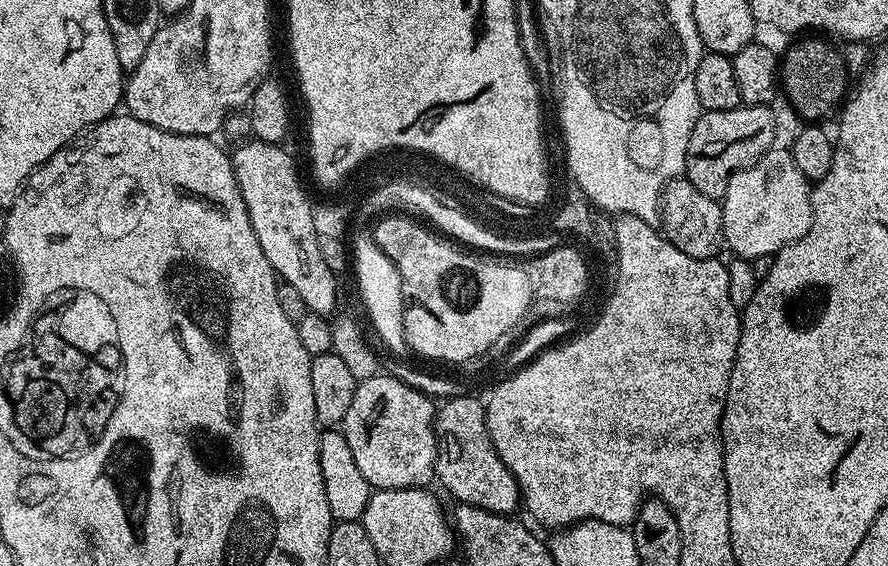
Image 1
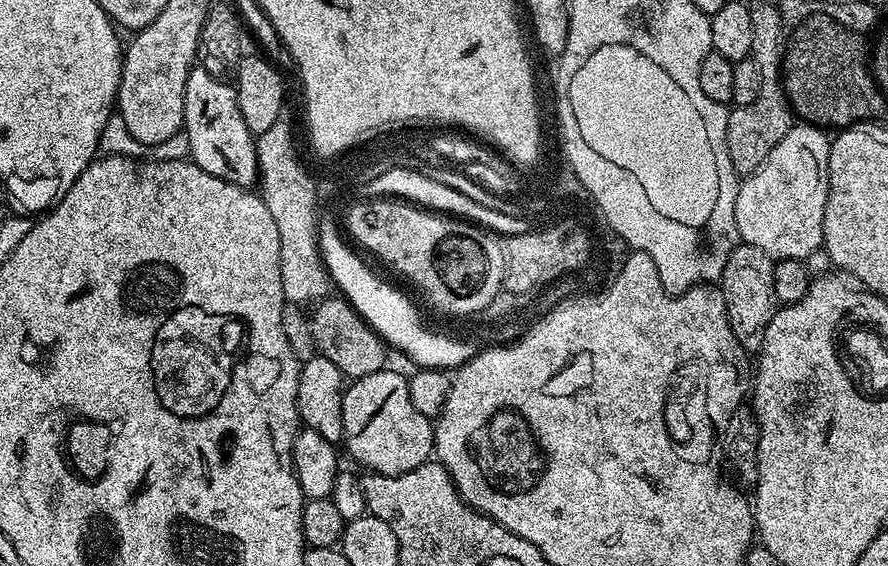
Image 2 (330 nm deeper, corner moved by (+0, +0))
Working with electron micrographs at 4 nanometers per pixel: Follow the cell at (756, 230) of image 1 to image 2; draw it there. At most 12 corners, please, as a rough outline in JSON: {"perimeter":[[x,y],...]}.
{"perimeter":[[793,123],[739,181],[743,243],[807,261],[824,243],[829,133]]}

